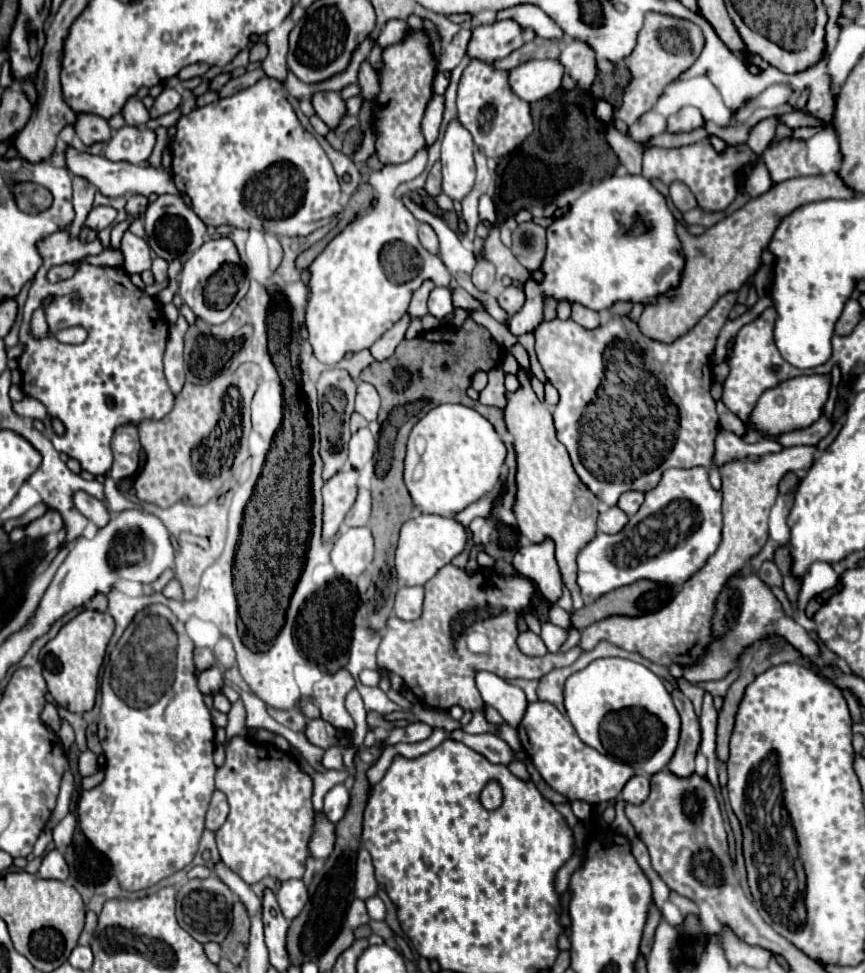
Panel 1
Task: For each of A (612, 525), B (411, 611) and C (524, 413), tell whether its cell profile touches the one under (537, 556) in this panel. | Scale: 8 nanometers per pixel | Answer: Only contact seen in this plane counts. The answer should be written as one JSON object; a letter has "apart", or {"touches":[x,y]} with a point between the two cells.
{"A":"apart","B":"apart","C":{"touches":[554,555]}}

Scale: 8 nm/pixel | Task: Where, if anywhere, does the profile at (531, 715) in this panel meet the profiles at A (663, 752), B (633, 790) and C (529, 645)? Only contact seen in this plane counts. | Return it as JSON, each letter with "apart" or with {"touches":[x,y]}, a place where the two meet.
{"A":{"touches":[595,748]},"B":{"touches":[626,782]},"C":"apart"}

